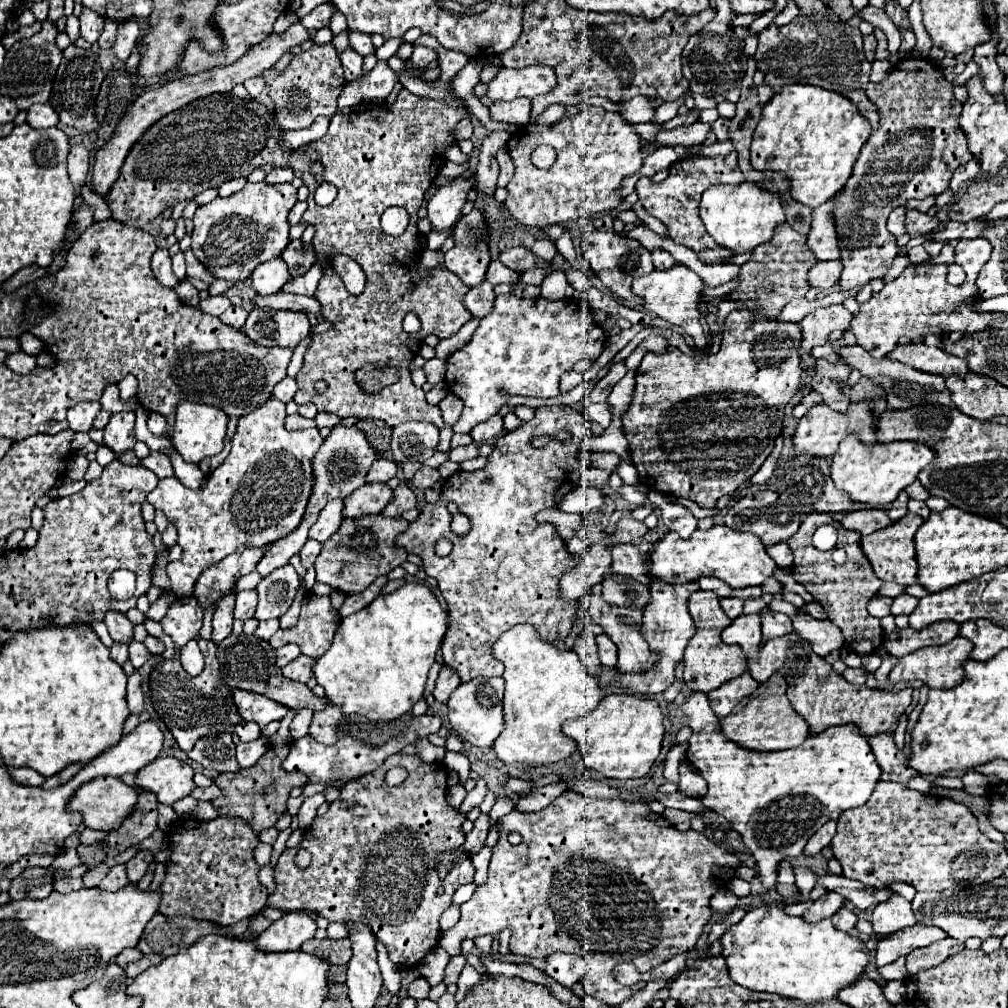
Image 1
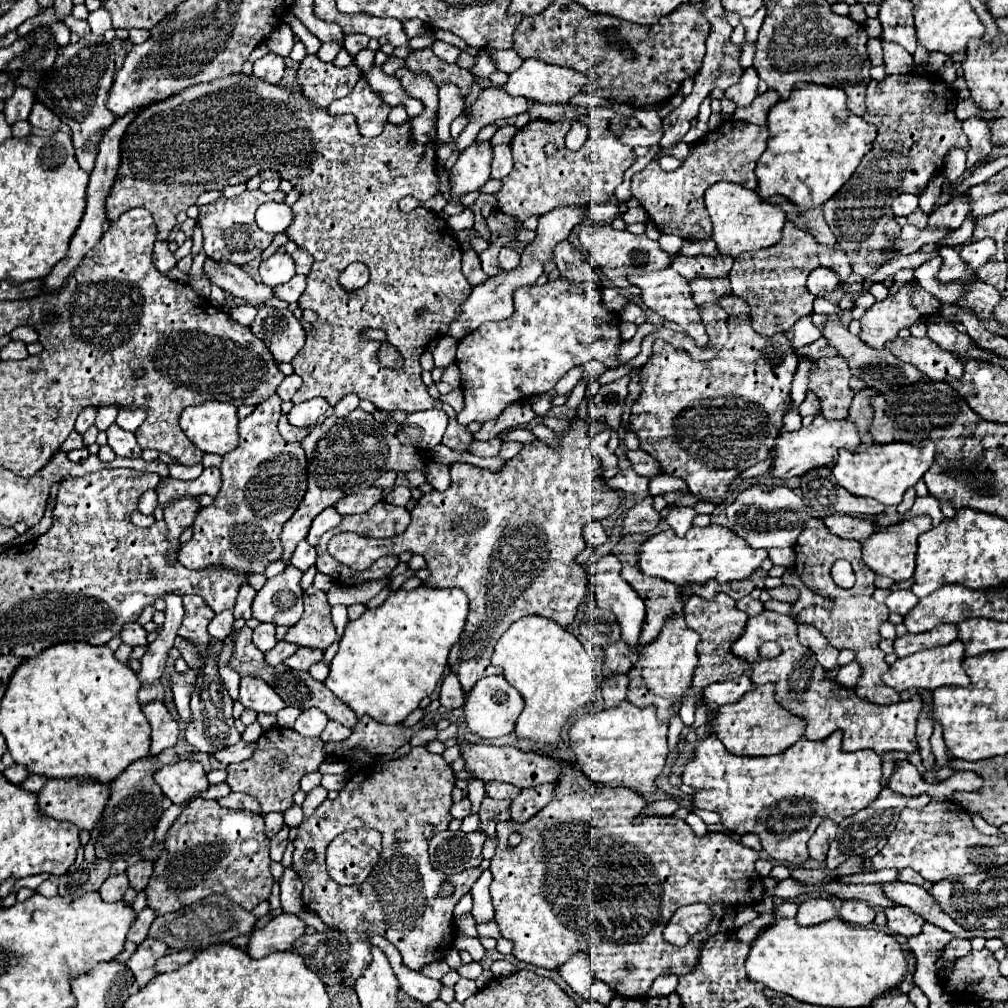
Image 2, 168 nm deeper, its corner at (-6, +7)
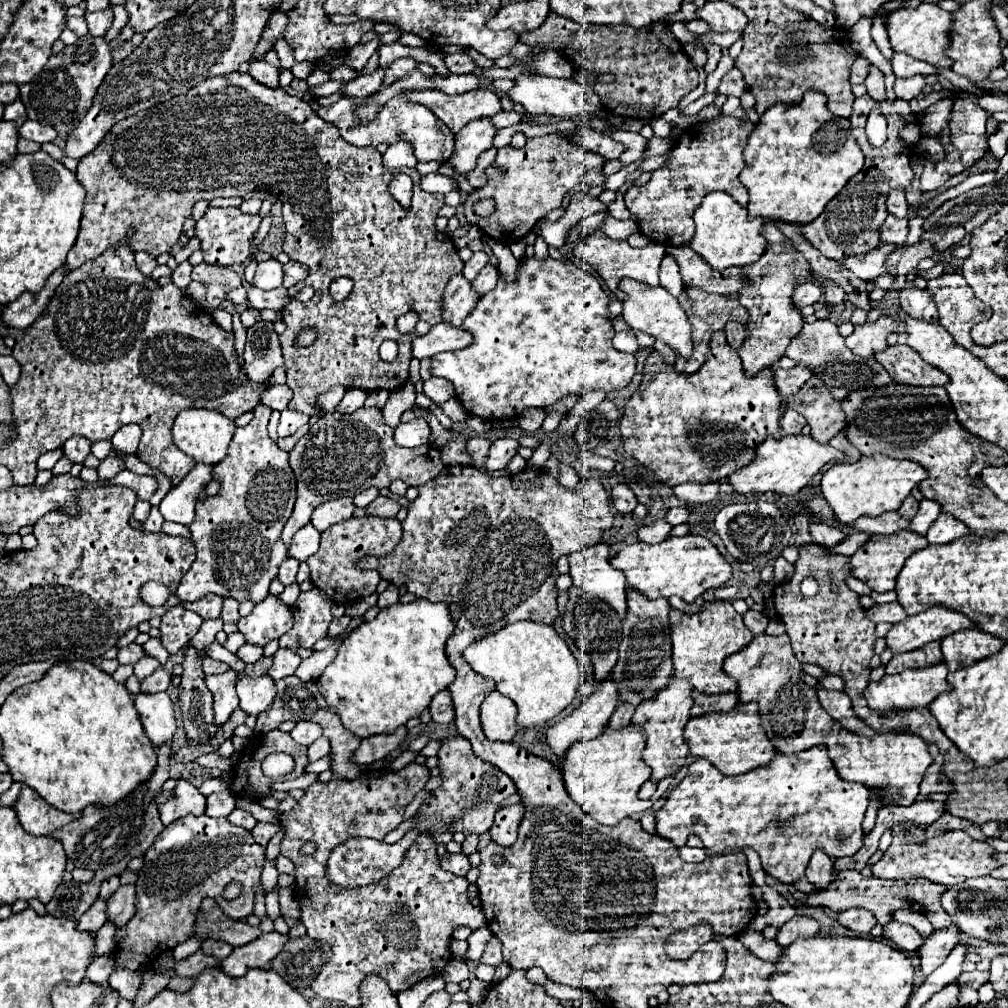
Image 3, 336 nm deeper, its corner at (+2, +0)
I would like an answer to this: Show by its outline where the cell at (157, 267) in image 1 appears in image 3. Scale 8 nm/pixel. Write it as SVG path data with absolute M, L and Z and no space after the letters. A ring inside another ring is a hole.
M136 253L134 257L136 257L136 265L138 265L138 269L140 269L144 275L148 275L148 277L150 277L150 273L154 271L154 267L158 265L158 263L156 263L156 259L154 259L154 257L150 257L148 253Z

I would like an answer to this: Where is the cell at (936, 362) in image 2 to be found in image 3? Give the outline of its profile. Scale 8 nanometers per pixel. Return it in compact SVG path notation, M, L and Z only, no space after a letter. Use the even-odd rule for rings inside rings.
M908 345L888 347L886 351L880 351L874 357L890 373L894 383L922 385L922 387L934 387L934 385L948 383L948 377L940 373L940 369L934 369L932 365L928 365Z

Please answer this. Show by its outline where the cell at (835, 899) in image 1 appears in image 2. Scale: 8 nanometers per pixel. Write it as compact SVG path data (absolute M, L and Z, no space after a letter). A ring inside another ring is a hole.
M830 898L804 900L798 908L798 914L796 914L796 922L802 926L820 924L820 922L826 922L830 918L836 918L836 906Z

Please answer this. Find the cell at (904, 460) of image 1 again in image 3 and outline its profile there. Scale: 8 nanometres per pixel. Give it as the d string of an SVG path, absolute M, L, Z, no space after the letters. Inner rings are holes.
M878 453L870 457L860 457L856 463L832 465L822 475L820 491L828 501L834 517L844 525L852 525L862 515L878 517L888 511L898 511L902 501L910 495L910 491L926 477L928 473L922 465L912 461L898 461Z

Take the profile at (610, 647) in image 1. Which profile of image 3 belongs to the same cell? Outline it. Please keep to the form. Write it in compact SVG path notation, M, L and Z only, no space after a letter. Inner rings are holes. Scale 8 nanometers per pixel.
M606 679L602 683L596 683L594 685L594 693L568 717L564 717L562 721L558 721L556 725L552 725L548 731L546 731L546 741L548 741L548 747L552 749L552 753L558 757L558 763L554 763L556 767L562 765L564 761L564 755L566 751L576 743L576 741L592 741L596 739L608 725L614 709L618 705L618 693L616 693L616 685L612 679Z

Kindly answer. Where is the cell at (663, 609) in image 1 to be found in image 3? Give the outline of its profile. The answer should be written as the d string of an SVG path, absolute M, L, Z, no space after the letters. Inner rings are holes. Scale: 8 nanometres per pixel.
M672 677L670 685L660 691L656 695L656 699L650 699L650 701L644 701L642 705L636 707L636 713L632 717L632 723L642 727L648 741L646 741L646 749L642 753L644 761L652 767L652 777L650 781L658 783L662 781L664 777L668 775L676 775L684 763L686 763L686 755L688 755L688 745L684 743L684 737L682 737L682 729L686 725L686 721L690 719L690 709L692 709L692 687L690 687L690 681L688 679L676 679Z

